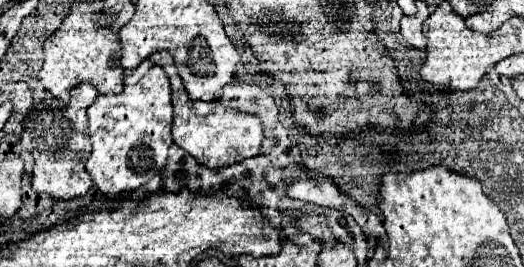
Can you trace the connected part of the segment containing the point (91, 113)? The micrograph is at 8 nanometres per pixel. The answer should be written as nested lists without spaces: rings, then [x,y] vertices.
[[[154,65],[138,85],[126,87],[118,95],[98,95],[88,109],[88,135],[94,149],[86,161],[86,171],[96,189],[114,199],[120,193],[146,185],[166,165],[166,153],[172,145],[170,129],[170,81],[160,65]]]

